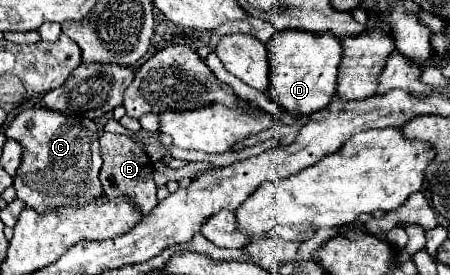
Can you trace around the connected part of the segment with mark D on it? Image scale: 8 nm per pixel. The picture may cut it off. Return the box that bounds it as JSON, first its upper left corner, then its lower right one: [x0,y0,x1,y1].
[268,29,342,115]

